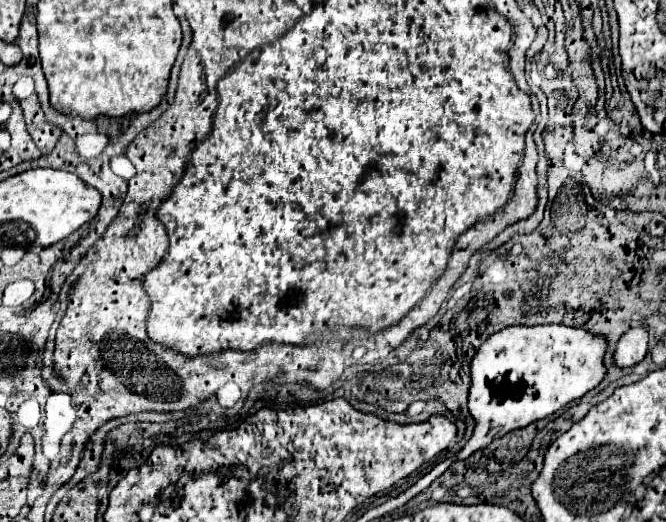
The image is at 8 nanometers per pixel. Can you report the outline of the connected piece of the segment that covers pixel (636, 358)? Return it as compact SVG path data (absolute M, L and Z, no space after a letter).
M630 328L618 342L616 348L616 364L618 366L634 366L638 364L648 350L648 332L644 328Z

